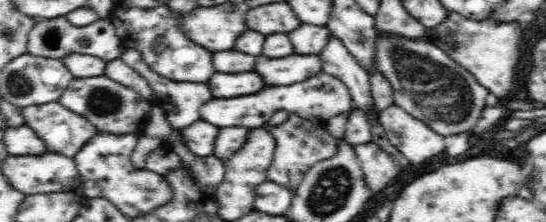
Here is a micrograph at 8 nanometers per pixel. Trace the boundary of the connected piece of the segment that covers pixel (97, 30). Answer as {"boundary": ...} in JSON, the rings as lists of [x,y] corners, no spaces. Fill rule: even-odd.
{"boundary":[[[66,16],[54,17],[54,19],[40,19],[33,25],[28,37],[28,54],[34,57],[46,57],[48,59],[64,59],[72,53],[92,55],[100,58],[104,62],[121,58],[125,48],[118,45],[119,38],[116,39],[116,26],[110,19],[100,18],[86,27],[78,27],[68,21]]]}

